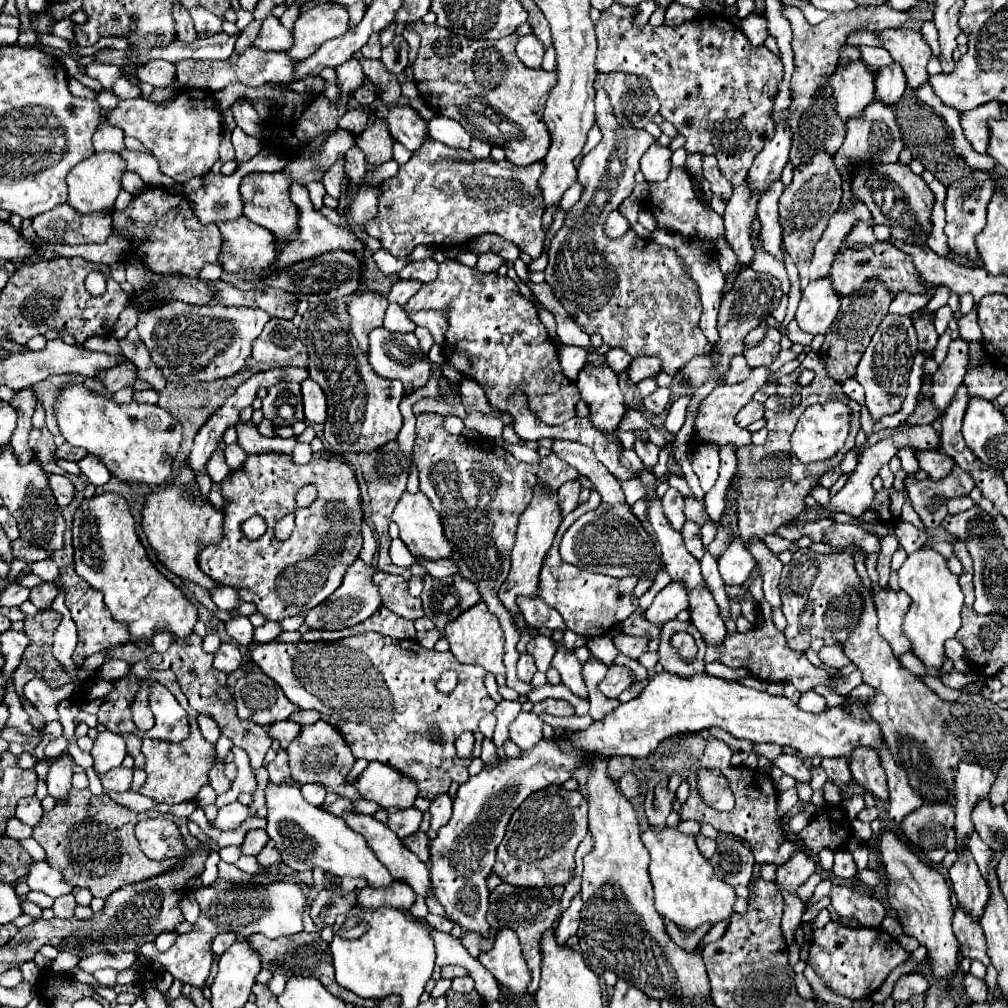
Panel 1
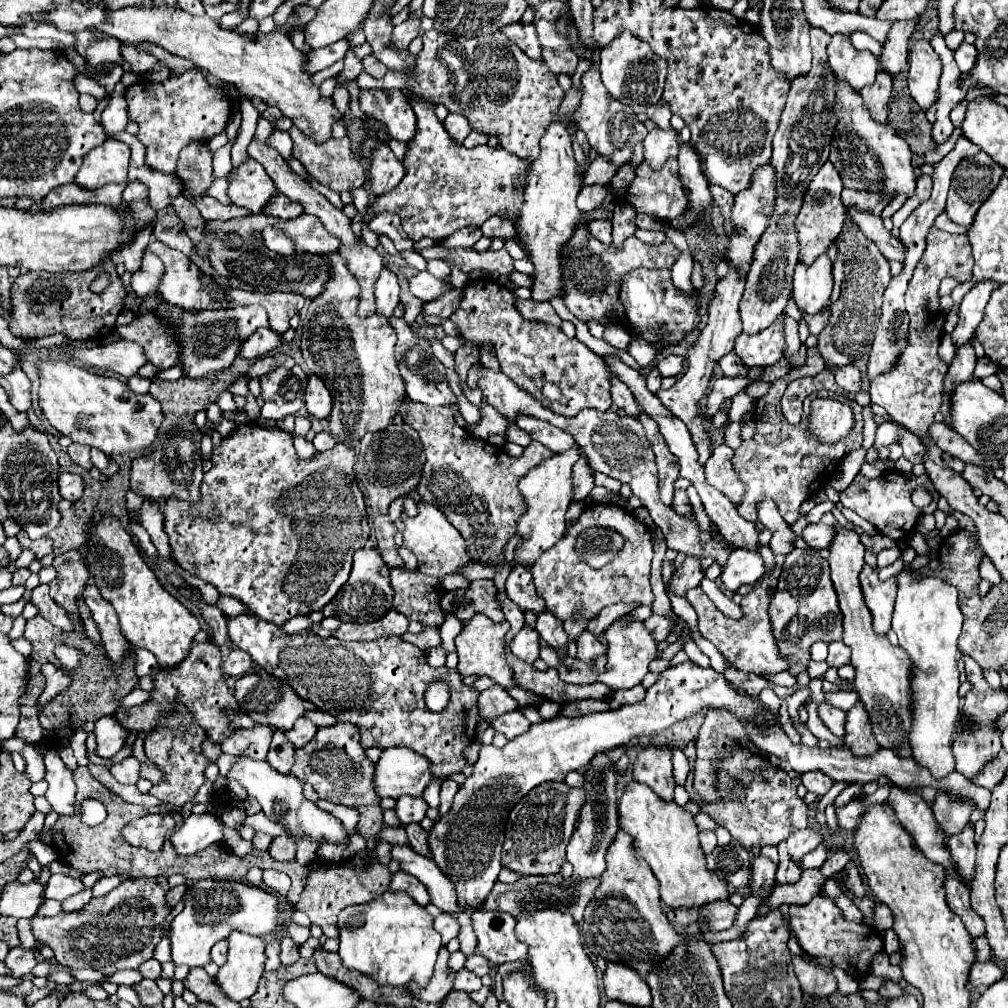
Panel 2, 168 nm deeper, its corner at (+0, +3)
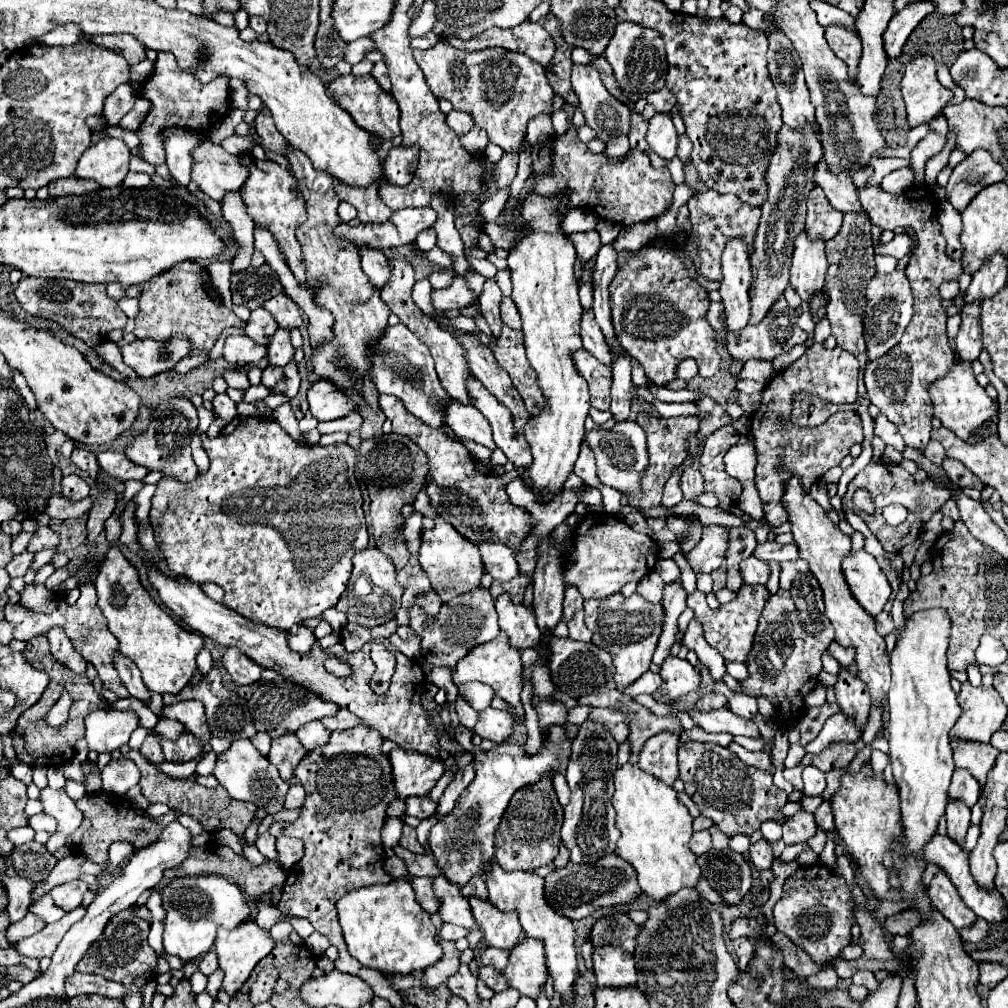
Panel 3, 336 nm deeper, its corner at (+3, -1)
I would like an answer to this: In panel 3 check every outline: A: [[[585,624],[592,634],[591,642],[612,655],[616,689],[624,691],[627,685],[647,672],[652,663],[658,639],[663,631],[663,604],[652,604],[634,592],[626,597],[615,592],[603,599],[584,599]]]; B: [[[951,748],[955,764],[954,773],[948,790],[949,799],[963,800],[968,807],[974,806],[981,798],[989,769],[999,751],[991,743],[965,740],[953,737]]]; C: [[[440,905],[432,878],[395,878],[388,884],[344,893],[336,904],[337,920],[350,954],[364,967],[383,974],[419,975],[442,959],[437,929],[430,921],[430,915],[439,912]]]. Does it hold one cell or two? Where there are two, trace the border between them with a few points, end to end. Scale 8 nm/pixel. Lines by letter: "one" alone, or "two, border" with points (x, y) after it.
A: one
B: two, border (955, 769), (965, 768), (981, 788)
C: two, border (412, 880), (413, 892), (418, 903), (430, 914)

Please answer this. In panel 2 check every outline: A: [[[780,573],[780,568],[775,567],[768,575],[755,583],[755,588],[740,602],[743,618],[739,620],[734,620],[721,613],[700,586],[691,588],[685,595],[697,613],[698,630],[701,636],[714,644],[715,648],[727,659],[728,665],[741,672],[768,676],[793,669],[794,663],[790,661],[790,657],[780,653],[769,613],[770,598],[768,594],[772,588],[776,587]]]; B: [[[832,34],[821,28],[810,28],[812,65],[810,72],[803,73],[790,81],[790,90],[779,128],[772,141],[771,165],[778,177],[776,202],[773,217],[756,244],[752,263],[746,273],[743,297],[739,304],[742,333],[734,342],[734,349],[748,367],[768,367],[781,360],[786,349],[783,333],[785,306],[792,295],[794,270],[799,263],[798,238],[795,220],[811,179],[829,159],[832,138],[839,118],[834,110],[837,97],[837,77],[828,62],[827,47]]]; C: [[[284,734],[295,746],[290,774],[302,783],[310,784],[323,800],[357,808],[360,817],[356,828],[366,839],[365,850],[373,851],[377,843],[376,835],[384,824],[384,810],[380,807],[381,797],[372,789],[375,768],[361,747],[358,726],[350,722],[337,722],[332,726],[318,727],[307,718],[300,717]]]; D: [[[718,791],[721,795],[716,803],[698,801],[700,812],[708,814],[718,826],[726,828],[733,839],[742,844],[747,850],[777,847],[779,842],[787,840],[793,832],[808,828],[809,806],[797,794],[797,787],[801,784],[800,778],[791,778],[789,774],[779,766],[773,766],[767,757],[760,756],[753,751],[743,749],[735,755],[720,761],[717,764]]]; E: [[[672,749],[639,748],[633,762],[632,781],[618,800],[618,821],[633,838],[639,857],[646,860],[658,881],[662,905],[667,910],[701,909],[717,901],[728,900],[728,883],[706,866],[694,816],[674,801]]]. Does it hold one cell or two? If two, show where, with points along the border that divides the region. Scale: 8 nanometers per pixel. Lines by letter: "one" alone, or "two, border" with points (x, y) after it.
A: one
B: two, border (781, 318), (778, 318), (756, 333), (742, 333)
C: two, border (318, 727), (314, 735), (303, 747), (295, 749)
D: one
E: two, border (632, 781), (644, 783), (662, 799), (673, 801)

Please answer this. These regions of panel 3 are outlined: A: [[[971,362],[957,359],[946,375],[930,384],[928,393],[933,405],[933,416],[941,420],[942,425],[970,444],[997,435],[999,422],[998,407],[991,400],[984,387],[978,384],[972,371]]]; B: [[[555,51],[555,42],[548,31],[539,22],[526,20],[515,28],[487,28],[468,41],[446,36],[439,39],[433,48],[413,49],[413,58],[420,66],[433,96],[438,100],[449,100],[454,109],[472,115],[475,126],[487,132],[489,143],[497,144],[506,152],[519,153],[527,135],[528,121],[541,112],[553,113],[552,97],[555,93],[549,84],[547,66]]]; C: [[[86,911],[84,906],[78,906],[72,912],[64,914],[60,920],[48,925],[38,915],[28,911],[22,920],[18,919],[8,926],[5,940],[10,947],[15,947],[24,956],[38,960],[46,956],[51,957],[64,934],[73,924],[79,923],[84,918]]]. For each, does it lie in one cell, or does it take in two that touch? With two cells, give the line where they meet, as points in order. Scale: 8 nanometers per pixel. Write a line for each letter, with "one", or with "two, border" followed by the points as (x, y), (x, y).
A: one
B: two, border (445, 39), (450, 45), (464, 51), (474, 51), (492, 46), (518, 51), (546, 67)
C: two, border (46, 925), (33, 935), (21, 939), (15, 946)

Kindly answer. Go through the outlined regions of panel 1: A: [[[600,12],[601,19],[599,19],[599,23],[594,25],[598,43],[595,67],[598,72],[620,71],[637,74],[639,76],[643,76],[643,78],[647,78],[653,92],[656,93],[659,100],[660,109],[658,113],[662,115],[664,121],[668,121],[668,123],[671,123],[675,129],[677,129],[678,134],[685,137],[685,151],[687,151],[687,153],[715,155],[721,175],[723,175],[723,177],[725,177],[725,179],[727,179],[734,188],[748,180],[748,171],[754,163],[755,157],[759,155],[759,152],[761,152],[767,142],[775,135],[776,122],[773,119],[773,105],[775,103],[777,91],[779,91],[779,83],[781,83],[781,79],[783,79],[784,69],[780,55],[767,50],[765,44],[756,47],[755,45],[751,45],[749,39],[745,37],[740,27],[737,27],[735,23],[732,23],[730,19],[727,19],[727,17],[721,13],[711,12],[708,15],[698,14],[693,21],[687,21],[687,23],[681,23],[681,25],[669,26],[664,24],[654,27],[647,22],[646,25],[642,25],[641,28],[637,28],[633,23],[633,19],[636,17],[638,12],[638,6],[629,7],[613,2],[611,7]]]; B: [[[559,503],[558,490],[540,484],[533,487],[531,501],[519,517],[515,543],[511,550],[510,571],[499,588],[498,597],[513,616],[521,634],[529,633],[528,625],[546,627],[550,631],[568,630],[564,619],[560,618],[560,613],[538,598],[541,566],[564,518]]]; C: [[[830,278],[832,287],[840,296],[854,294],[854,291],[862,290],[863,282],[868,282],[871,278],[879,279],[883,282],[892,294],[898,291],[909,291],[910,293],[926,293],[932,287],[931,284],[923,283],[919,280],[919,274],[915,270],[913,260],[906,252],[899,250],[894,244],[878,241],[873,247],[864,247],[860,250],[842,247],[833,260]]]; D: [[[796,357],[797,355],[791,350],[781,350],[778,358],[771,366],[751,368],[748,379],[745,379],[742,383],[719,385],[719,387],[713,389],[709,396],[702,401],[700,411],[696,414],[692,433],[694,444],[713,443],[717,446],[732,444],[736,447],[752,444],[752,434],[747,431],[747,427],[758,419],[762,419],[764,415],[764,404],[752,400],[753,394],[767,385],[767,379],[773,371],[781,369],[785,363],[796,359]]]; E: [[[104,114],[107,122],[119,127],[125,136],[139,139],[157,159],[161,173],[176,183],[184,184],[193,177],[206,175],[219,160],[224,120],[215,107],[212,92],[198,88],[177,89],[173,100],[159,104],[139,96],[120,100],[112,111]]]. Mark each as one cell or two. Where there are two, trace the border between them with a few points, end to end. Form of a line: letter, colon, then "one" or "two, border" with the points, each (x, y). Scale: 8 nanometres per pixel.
A: one
B: two, border (537, 596), (530, 597), (520, 594), (515, 599), (516, 607), (528, 624)
C: one
D: two, border (751, 399), (735, 415), (735, 423), (739, 427), (746, 428)
E: one

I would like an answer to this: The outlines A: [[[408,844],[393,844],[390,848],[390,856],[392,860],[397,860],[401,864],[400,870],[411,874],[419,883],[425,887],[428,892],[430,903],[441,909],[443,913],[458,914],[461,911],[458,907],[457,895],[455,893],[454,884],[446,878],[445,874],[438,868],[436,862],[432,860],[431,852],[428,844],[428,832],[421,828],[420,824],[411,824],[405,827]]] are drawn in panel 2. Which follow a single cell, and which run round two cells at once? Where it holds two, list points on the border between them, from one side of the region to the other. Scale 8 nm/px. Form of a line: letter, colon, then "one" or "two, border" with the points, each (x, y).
A: two, border (408, 842), (421, 855), (430, 856)

